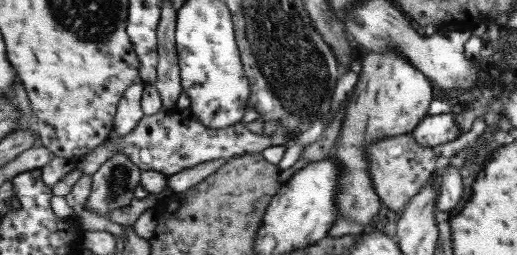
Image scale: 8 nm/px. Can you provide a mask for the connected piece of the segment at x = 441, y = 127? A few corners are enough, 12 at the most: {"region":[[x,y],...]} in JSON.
{"region":[[458,108],[428,114],[410,134],[422,147],[454,141],[462,134]]}

